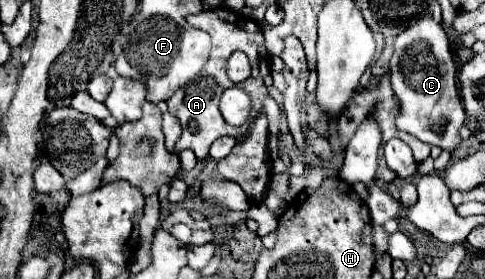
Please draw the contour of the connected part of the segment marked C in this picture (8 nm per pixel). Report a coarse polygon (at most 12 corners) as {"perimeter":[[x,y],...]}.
{"perimeter":[[442,24],[396,36],[398,130],[448,152],[466,112]]}

